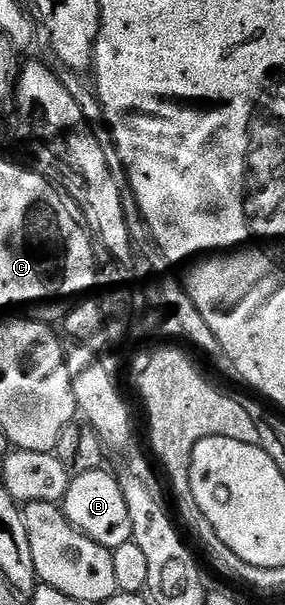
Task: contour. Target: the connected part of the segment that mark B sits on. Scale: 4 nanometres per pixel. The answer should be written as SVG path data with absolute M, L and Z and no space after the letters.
M104 467L97 471L85 471L85 475L71 478L67 493L64 495L61 508L69 523L101 547L114 551L121 543L131 540L133 523L129 519L129 503L125 503L122 480L114 477Z

